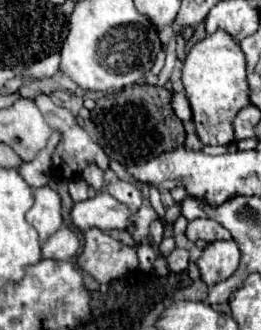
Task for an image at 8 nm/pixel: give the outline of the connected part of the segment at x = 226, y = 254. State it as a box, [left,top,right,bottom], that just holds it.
[198,239,240,285]

